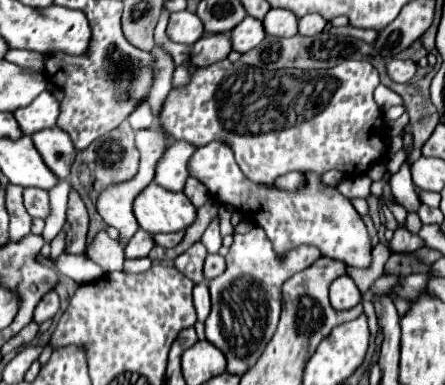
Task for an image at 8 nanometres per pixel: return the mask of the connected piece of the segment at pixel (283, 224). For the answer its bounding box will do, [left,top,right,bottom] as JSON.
[188,141,372,269]

